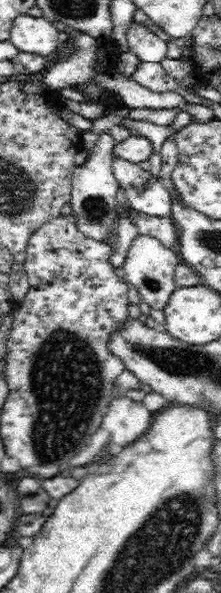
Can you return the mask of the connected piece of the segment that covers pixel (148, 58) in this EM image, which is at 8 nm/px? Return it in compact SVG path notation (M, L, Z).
M132 21L126 33L129 51L136 55L140 62L161 63L167 58L167 43L155 33L149 32L146 26Z

